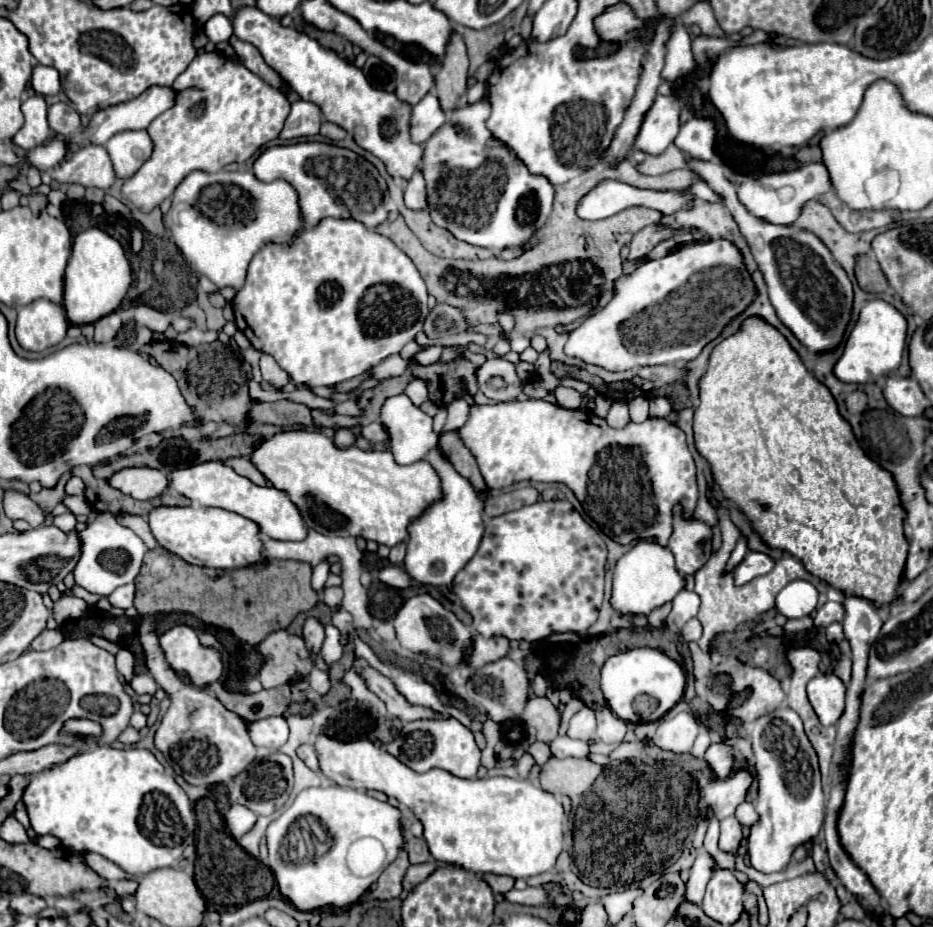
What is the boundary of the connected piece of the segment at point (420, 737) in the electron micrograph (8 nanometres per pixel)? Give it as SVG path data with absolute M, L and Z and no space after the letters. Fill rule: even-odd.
M446 716L444 720L416 720L404 724L400 736L386 744L386 750L416 772L442 768L458 778L476 778L480 768L480 748L476 746L472 732L452 716Z

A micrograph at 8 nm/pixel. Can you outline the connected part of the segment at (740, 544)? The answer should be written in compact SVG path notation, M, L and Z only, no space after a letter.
M741 536L736 544L734 551L730 555L728 564L726 565L726 572L734 569L740 564L747 550L747 539L744 536Z

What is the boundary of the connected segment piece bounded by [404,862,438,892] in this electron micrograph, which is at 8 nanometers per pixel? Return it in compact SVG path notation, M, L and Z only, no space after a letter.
M424 862L424 864L410 866L408 872L406 872L406 878L404 878L404 890L410 892L414 886L418 886L420 882L424 882L436 868L438 868L436 862Z

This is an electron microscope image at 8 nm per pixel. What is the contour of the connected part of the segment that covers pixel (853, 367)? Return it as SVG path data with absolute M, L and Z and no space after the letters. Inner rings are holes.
M874 298L868 300L858 316L856 326L844 342L844 352L834 364L834 376L842 382L874 382L880 376L892 374L900 366L906 346L906 318L888 302Z

